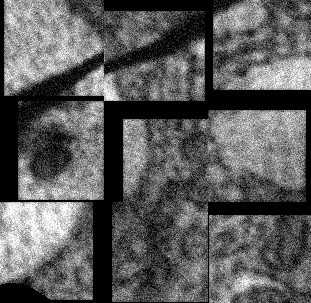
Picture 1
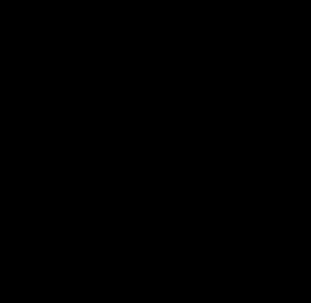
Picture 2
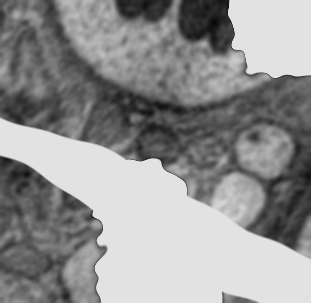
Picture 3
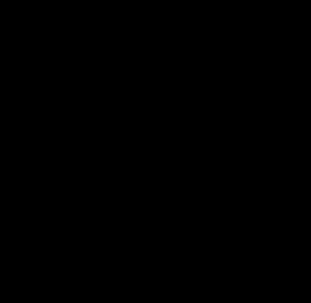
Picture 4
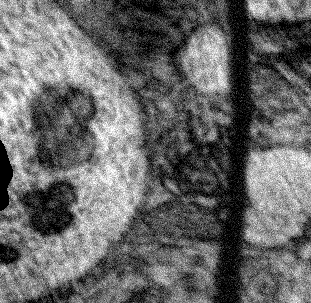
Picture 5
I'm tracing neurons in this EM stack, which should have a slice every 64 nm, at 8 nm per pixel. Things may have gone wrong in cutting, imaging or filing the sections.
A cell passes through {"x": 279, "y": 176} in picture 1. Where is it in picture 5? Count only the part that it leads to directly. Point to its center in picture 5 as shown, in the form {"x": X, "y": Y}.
{"x": 262, "y": 195}

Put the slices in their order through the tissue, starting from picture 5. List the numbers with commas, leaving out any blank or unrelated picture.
5, 3, 1

